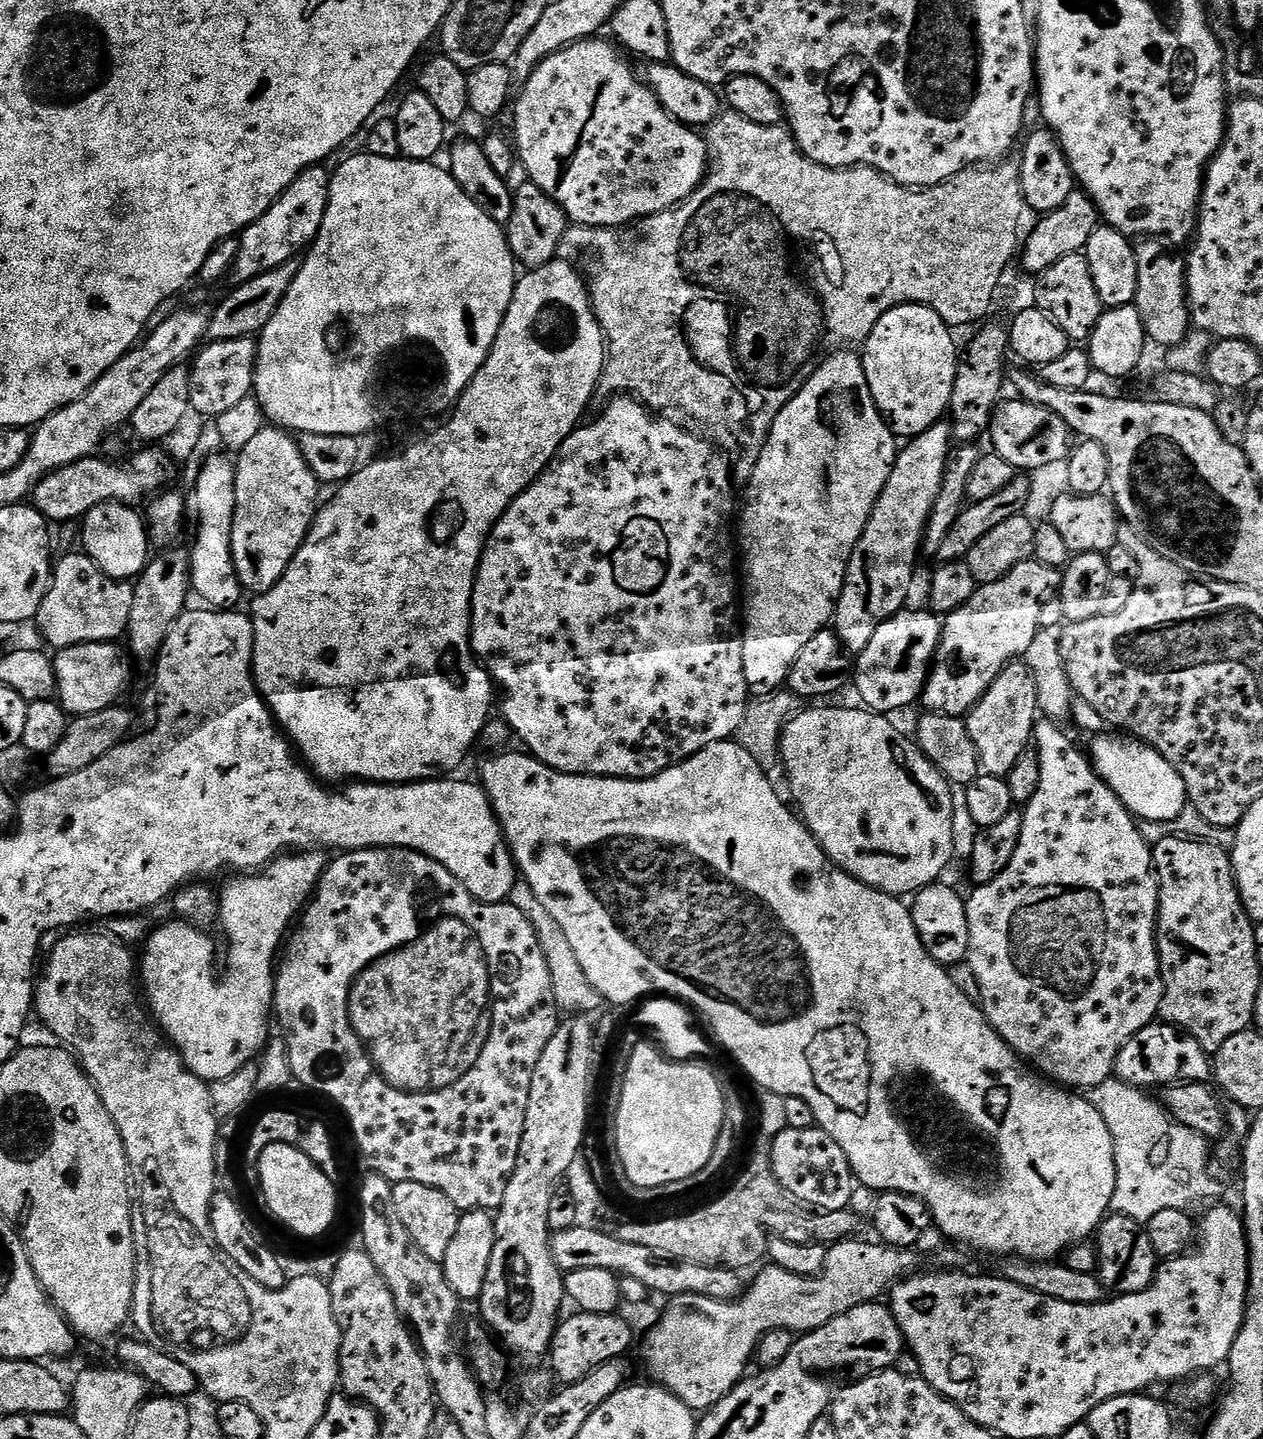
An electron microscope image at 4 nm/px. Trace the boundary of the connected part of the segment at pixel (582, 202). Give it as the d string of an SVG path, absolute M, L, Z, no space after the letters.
M589 38L587 40L579 40L577 44L571 44L569 48L563 48L562 50L558 50L547 56L543 62L541 62L538 67L533 70L530 74L530 78L528 80L523 81L521 90L519 89L518 95L514 100L514 108L516 104L516 136L514 135L514 147L516 150L516 154L519 160L519 163L522 165L522 168L525 168L528 171L527 179L531 181L531 183L538 185L539 188L545 194L545 197L551 198L554 203L563 210L565 217L571 223L574 224L584 224L587 228L611 228L613 230L623 229L623 224L632 224L637 220L637 222L643 221L645 218L650 216L656 216L659 212L664 212L667 208L674 208L677 204L681 204L684 199L688 197L691 192L696 189L701 181L704 180L705 176L708 174L708 170L710 167L710 157L708 154L708 141L705 139L703 135L697 129L688 127L687 124L683 124L682 122L678 122L673 116L671 116L667 110L661 106L658 102L658 98L655 94L648 89L647 84L644 83L643 79L638 75L638 72L635 72L632 69L633 61L629 59L627 55L611 39L605 38L605 40L596 40L600 38Z

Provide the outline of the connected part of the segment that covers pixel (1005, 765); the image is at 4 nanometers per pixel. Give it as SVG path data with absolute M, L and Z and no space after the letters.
M1023 662L1007 664L990 690L966 713L983 775L1008 777L1014 762L1018 762L1019 756L1033 743L1037 719L1036 691L1030 670Z

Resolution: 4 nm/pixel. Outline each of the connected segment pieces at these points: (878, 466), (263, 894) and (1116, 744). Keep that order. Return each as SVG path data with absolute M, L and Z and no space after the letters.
M837 350L814 370L814 374L798 390L796 397L778 414L774 426L770 430L764 449L760 451L758 462L754 466L752 479L747 481L748 497L743 497L742 507L738 512L738 552L742 557L742 572L748 577L742 580L742 633L743 638L743 673L746 674L749 693L753 697L768 696L779 691L787 681L790 669L799 651L814 634L827 627L833 619L837 600L844 589L844 579L848 573L848 563L854 554L854 546L858 546L858 538L862 538L862 530L866 530L866 522L874 510L874 502L878 502L878 494L886 486L886 478L890 478L890 470L896 461L898 440L878 410L874 398L870 394L870 386L866 382L864 362L852 350Z
M300 850L295 854L278 856L263 870L233 875L233 880L224 889L219 889L219 927L224 928L224 936L228 939L228 969L220 977L216 977L216 948L208 937L211 935L195 928L193 924L172 918L153 928L143 941L144 957L139 957L138 960L138 976L142 981L147 1007L160 1031L170 1041L171 1047L179 1052L185 1066L199 1080L215 1082L230 1078L242 1066L255 1061L260 1047L267 1042L268 1016L270 1020L274 1012L274 969L278 964L278 953L294 921L303 913L312 893L320 884L326 867L324 856L325 853L320 850Z
M1105 730L1093 735L1090 741L1092 741L1092 752L1090 751L1092 767L1106 782L1106 786L1110 786L1110 790L1114 790L1118 799L1128 807L1133 817L1154 822L1170 822L1178 818L1178 814L1182 814L1184 808L1189 807L1188 791L1178 770L1174 770L1174 766L1170 766L1170 762L1166 762L1166 758L1162 758L1162 754L1158 754L1156 748L1151 748L1136 737L1120 730Z

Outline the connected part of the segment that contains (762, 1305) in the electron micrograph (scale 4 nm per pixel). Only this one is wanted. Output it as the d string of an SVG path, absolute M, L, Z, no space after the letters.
M861 1238L841 1240L831 1245L824 1258L824 1269L814 1276L799 1276L790 1270L775 1266L761 1267L756 1281L747 1285L746 1291L735 1300L716 1300L712 1296L699 1296L697 1292L685 1292L683 1296L673 1296L667 1301L660 1321L648 1332L644 1340L644 1352L648 1357L644 1364L653 1381L659 1387L668 1389L693 1410L707 1410L745 1379L744 1363L753 1359L760 1340L774 1328L785 1328L793 1334L813 1332L818 1326L830 1322L838 1314L859 1304L876 1302L901 1278L907 1277L918 1260L917 1253L902 1248L890 1248L883 1242L867 1244Z

